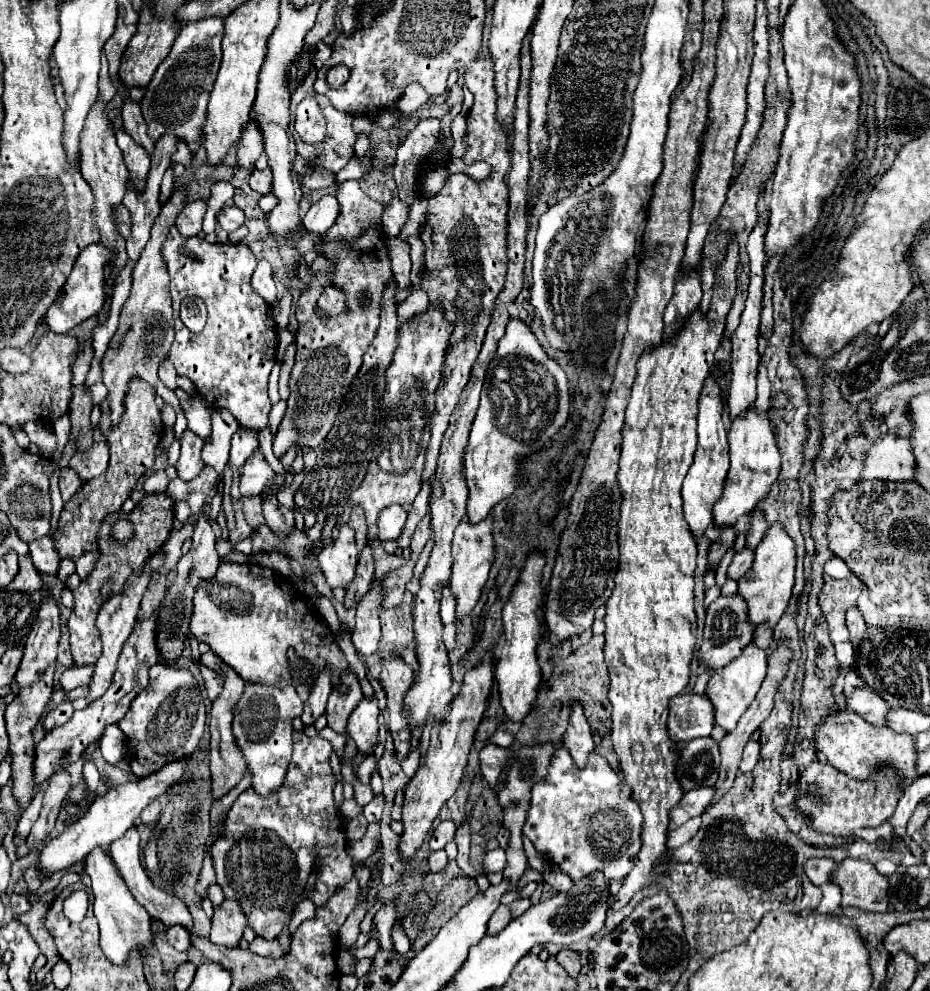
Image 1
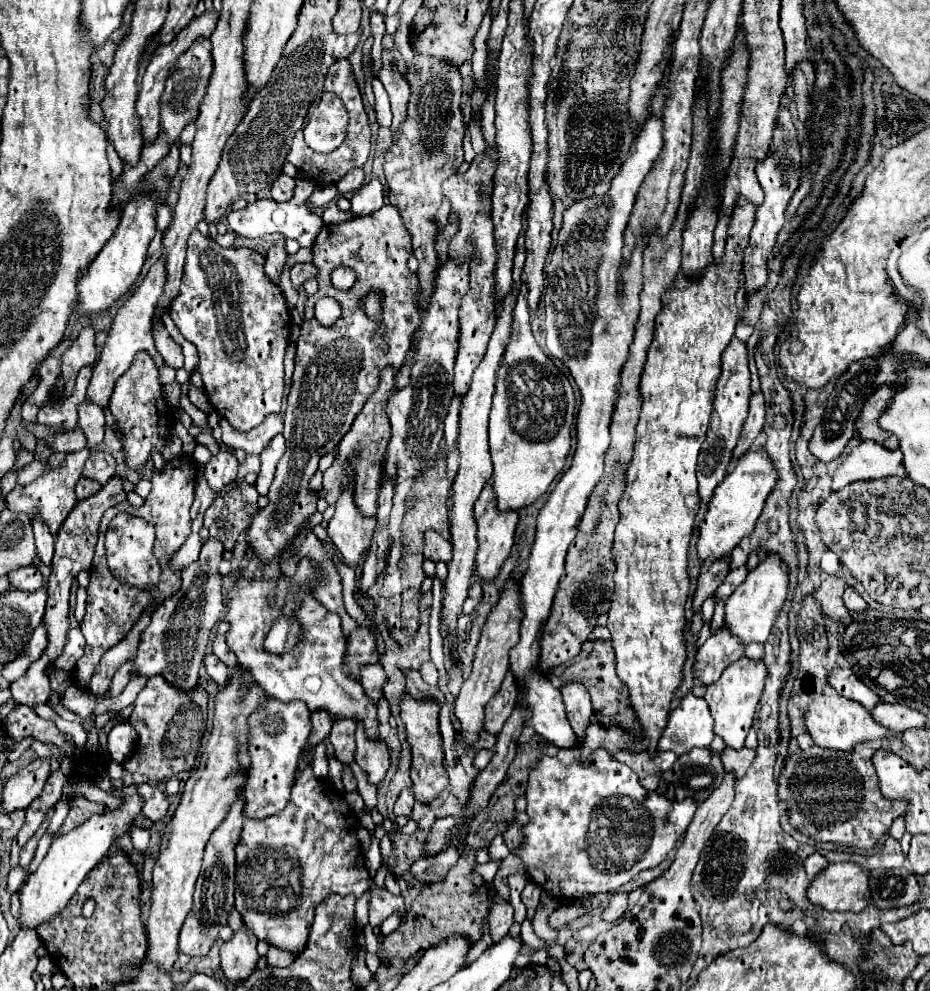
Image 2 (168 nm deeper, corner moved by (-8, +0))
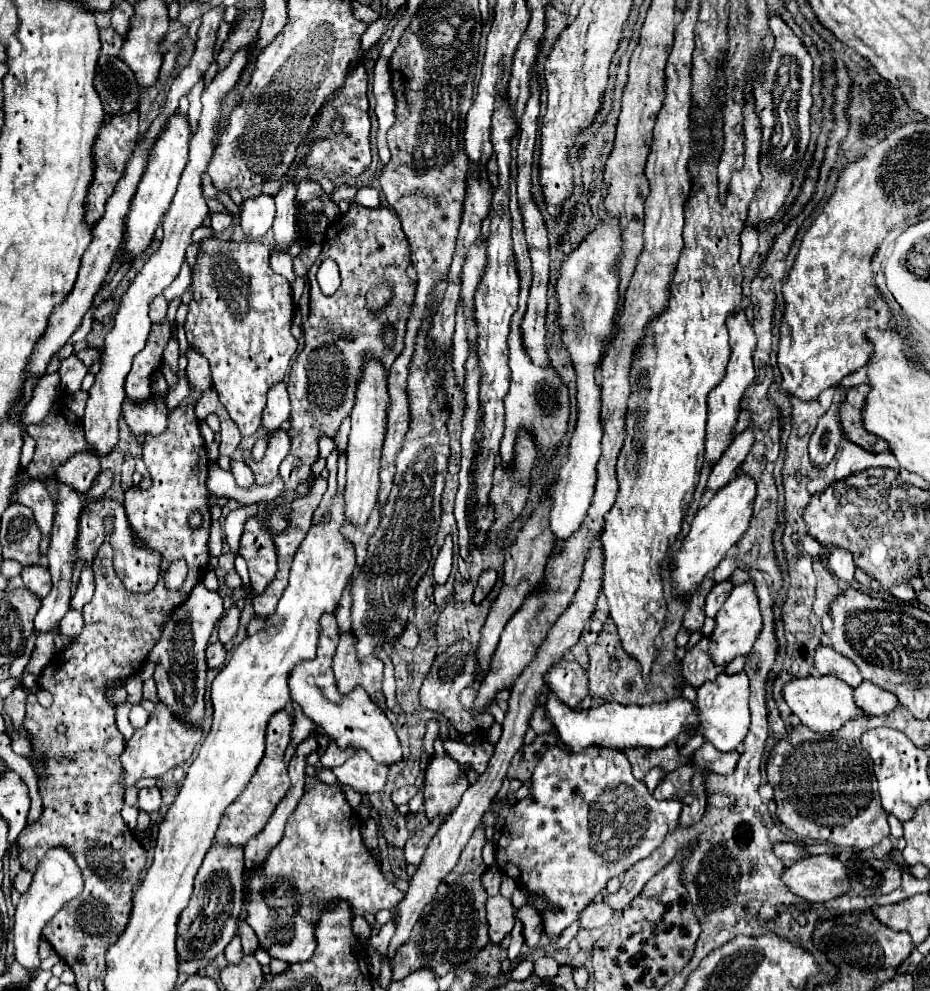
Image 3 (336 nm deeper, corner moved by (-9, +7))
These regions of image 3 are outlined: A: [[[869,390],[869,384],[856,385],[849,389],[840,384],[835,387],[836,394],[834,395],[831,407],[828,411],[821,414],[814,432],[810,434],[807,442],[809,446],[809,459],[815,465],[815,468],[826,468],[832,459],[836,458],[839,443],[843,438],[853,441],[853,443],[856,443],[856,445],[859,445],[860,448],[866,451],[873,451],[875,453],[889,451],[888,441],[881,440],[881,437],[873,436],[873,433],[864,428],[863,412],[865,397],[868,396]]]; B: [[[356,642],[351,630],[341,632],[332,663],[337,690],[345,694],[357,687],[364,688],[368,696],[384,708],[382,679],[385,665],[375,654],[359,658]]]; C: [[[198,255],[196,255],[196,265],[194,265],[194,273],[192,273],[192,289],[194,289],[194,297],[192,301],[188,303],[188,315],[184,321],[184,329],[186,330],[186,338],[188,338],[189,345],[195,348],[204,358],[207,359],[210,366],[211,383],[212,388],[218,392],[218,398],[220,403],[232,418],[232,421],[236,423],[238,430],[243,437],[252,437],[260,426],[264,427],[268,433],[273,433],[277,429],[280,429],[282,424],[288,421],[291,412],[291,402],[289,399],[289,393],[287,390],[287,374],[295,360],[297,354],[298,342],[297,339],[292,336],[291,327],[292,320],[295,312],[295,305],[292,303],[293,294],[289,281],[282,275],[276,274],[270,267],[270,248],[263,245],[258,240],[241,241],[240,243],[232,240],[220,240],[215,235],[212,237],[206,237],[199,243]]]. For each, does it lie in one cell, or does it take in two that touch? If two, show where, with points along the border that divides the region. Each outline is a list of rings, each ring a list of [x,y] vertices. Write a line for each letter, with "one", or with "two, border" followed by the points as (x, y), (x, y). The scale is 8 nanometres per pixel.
A: two, border (848, 389), (843, 401), (839, 405), (838, 412), (840, 429), (845, 437)
B: one
C: two, border (285, 381), (277, 381), (267, 391), (266, 401), (260, 415), (261, 425)

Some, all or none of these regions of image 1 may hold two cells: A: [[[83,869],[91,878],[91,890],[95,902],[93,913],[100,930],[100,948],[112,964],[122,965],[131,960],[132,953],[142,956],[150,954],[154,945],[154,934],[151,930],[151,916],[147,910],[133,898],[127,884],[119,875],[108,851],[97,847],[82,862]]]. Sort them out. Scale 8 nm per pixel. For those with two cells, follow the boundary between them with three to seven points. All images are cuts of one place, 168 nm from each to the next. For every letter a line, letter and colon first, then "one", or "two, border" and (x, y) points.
A: one

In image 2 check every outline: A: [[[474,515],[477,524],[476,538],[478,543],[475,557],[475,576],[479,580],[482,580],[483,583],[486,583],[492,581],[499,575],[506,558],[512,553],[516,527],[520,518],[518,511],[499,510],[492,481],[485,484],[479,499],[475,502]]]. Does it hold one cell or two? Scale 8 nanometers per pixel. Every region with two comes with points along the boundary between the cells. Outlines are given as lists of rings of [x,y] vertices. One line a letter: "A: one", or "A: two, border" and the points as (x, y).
A: one

